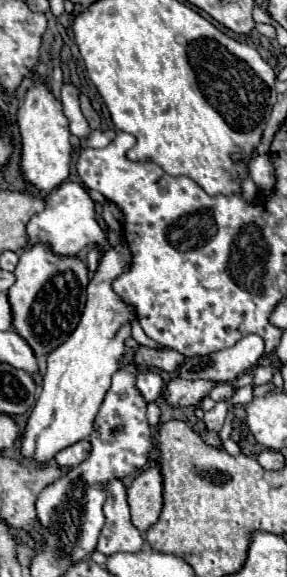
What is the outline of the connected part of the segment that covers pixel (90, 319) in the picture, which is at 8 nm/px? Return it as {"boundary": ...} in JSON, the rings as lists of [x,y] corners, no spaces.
{"boundary":[[[124,241],[102,255],[98,271],[88,285],[88,301],[76,331],[68,337],[66,343],[62,343],[56,351],[48,355],[48,369],[42,381],[42,393],[20,437],[22,457],[44,465],[52,461],[58,451],[90,437],[96,411],[104,401],[112,375],[120,367],[124,341],[126,337],[130,337],[130,319],[134,319],[134,309],[112,291],[112,281],[120,273],[128,271],[130,261],[132,255]]]}

